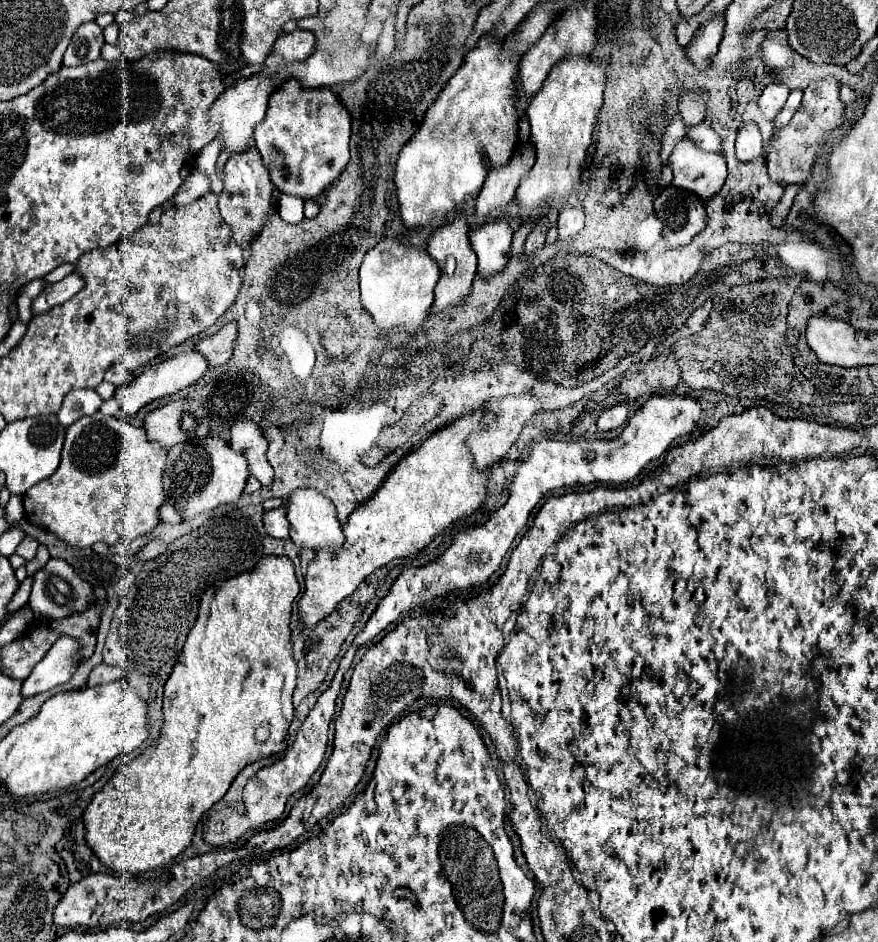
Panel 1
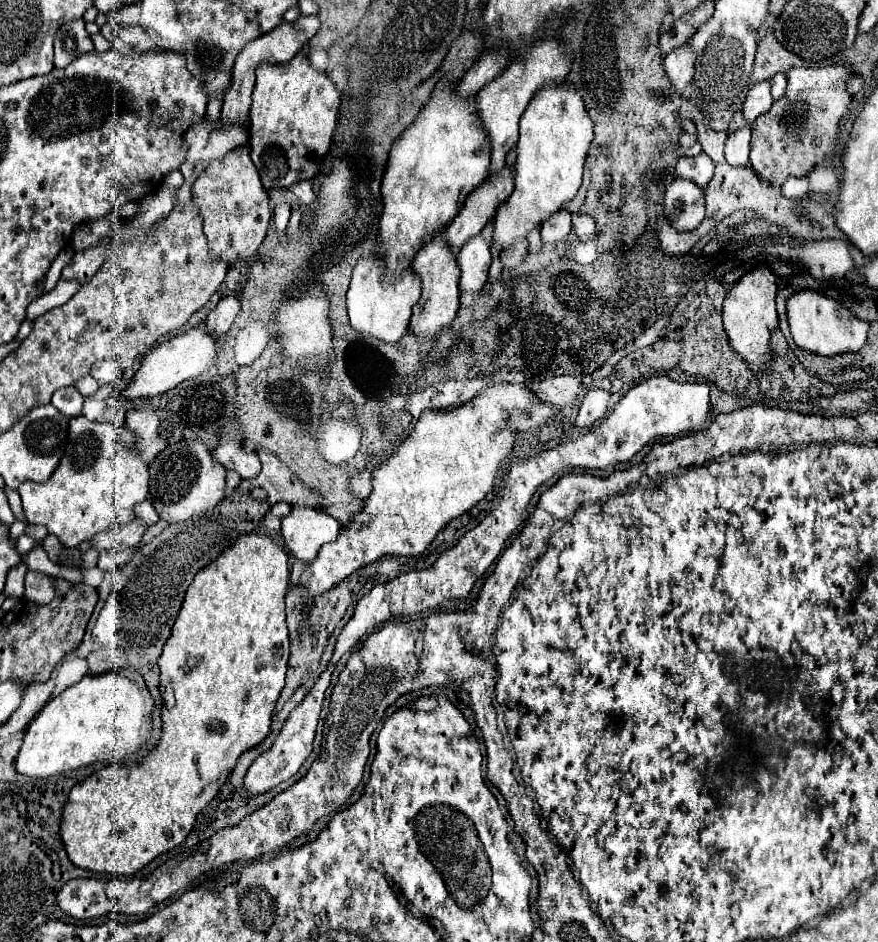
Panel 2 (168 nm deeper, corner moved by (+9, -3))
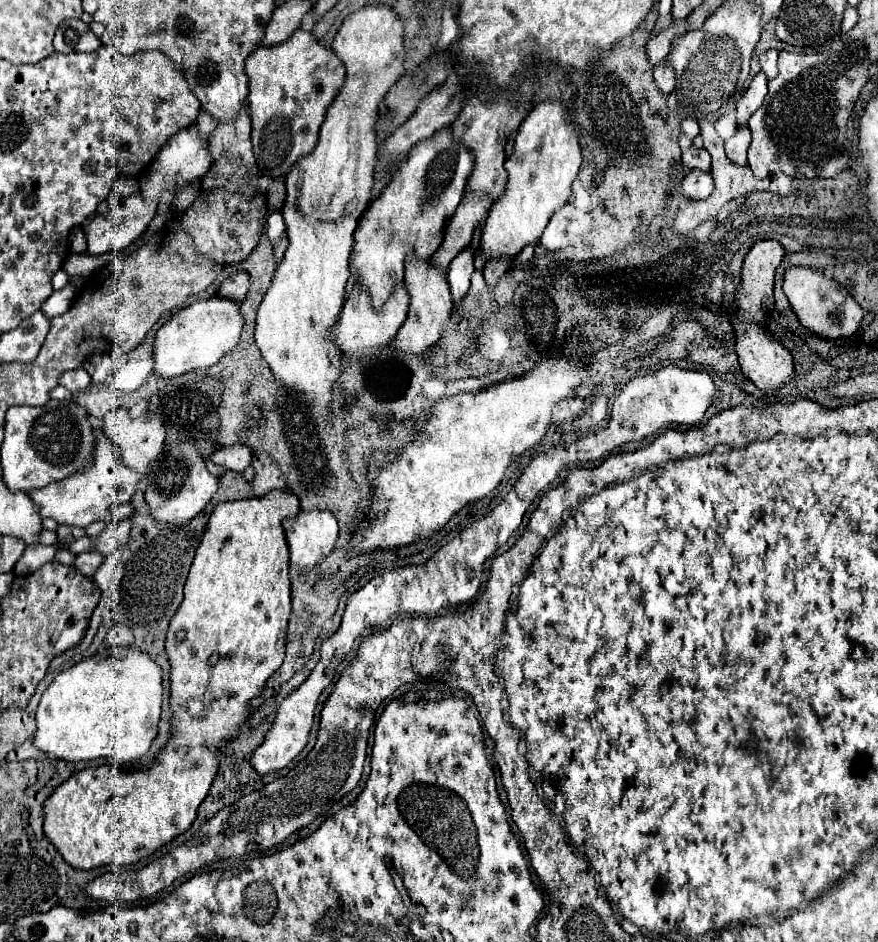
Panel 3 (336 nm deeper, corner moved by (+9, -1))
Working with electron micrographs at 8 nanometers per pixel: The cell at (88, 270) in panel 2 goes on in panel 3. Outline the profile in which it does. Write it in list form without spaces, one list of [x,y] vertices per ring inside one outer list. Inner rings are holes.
[[[111,191],[107,195],[107,199],[103,199],[99,203],[95,213],[83,221],[83,231],[85,231],[87,243],[89,243],[87,255],[103,255],[107,251],[117,251],[117,249],[129,247],[135,239],[139,239],[143,235],[143,231],[147,229],[149,221],[155,215],[155,211],[157,211],[157,205],[143,201],[141,193],[121,197],[115,191]]]

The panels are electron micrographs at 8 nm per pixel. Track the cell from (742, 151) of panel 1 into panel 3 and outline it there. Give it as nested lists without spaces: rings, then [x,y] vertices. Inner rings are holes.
[[[747,127],[737,129],[737,133],[725,141],[725,151],[729,161],[733,161],[735,165],[747,165],[749,143],[751,143],[751,131]]]

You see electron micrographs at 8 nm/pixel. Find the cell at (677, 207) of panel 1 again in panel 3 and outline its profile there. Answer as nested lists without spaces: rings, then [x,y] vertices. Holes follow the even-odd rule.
[[[693,169],[685,179],[683,179],[683,195],[699,201],[699,199],[707,199],[713,191],[715,183],[713,183],[713,175],[709,171],[699,171]]]

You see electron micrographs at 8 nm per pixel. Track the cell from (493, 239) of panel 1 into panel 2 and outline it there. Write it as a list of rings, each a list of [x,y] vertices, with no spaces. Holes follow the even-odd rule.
[[[479,233],[475,239],[469,239],[459,255],[457,263],[461,267],[461,291],[481,291],[489,277],[489,265],[491,265],[491,243]]]

